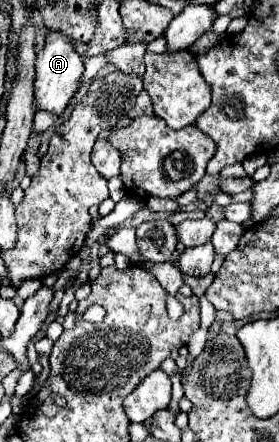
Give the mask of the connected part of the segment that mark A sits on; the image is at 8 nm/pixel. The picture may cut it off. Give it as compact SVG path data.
M49 31L45 37L45 47L37 51L37 77L35 77L35 105L43 111L61 115L71 97L77 91L79 77L83 75L83 57L75 51L73 43L67 35L61 35L57 31Z

